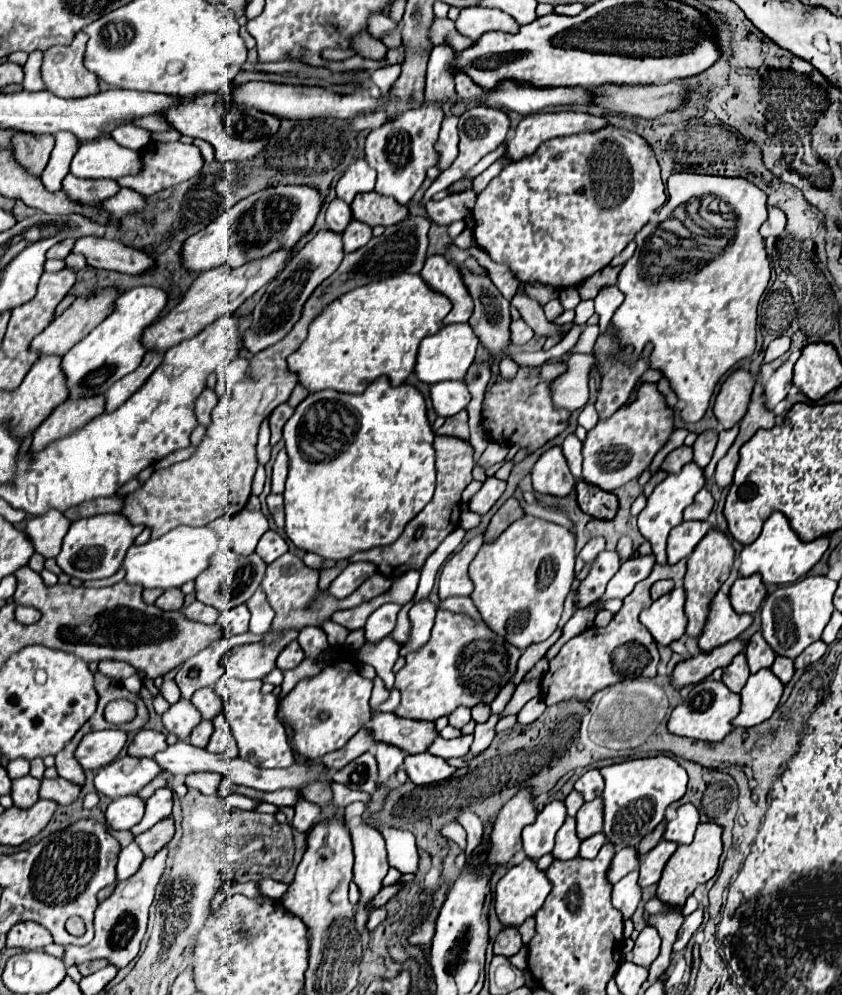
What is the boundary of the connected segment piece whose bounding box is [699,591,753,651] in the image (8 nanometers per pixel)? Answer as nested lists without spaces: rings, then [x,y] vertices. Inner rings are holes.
[[[719,591],[711,603],[707,625],[699,637],[701,651],[711,651],[713,647],[719,647],[727,641],[737,639],[751,623],[753,623],[753,615],[737,613],[731,607],[729,595]]]

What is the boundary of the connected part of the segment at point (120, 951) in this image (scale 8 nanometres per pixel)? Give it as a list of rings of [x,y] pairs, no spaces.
[[[167,845],[163,849],[159,849],[155,855],[151,855],[149,859],[145,857],[137,875],[117,883],[111,897],[105,899],[103,903],[99,903],[99,907],[94,913],[93,941],[85,947],[77,947],[77,945],[65,945],[63,947],[65,949],[63,963],[67,967],[79,965],[79,963],[85,963],[91,959],[109,959],[117,967],[127,967],[137,957],[145,929],[147,929],[149,907],[155,899],[157,885],[161,881],[163,871],[165,871],[165,861],[167,861]]]

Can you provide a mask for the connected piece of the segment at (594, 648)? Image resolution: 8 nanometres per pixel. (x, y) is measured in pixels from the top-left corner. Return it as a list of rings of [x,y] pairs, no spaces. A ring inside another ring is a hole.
[[[655,565],[653,573],[635,585],[635,589],[623,599],[623,607],[619,613],[615,613],[613,621],[605,629],[589,627],[583,633],[569,639],[559,655],[549,661],[549,671],[541,679],[541,693],[543,701],[547,705],[557,705],[561,701],[569,699],[591,699],[593,693],[615,685],[625,679],[637,679],[637,677],[655,677],[657,675],[657,663],[659,663],[659,651],[657,641],[653,635],[649,635],[649,629],[641,625],[639,613],[647,609],[653,601],[649,597],[649,589],[659,579],[679,579],[685,575],[685,565],[673,565],[663,567]],[[633,645],[639,647],[639,655],[633,659]]]

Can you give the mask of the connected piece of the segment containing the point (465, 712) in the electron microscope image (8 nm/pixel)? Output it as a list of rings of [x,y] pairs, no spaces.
[[[457,707],[451,715],[449,715],[449,725],[461,729],[471,721],[471,709],[469,707]]]

